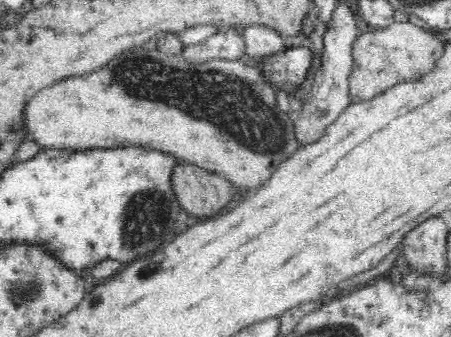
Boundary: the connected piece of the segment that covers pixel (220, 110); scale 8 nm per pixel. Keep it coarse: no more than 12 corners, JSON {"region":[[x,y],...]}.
{"region":[[138,46],[40,89],[21,140],[141,146],[247,191],[299,148],[246,60]]}

